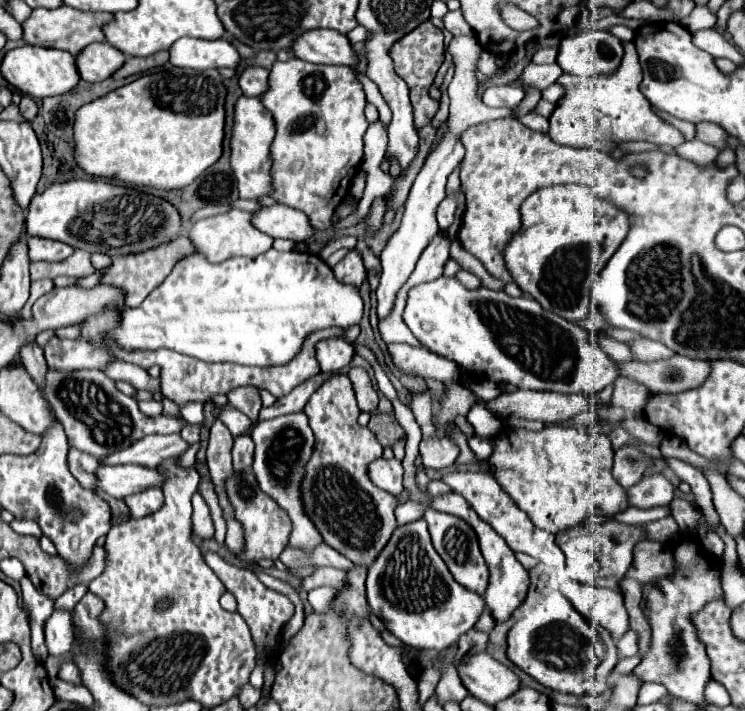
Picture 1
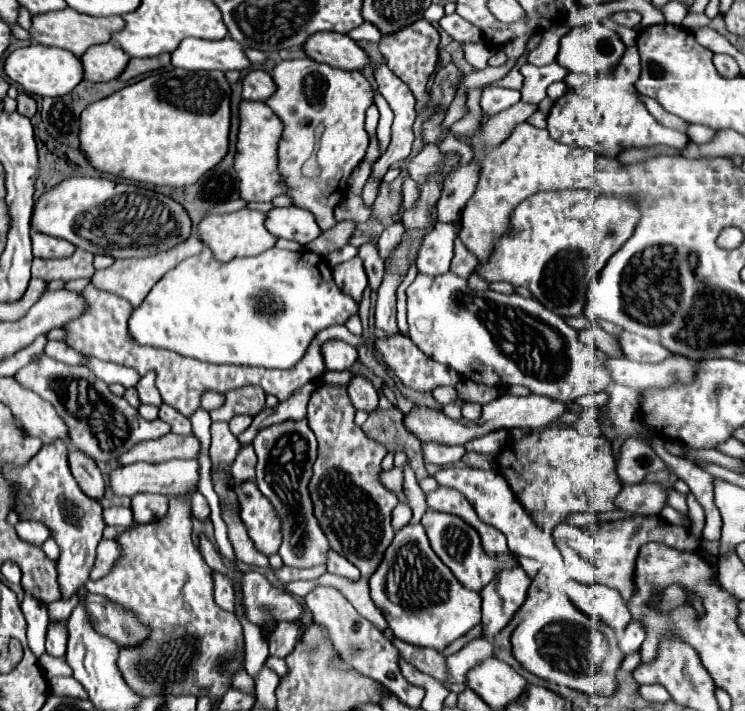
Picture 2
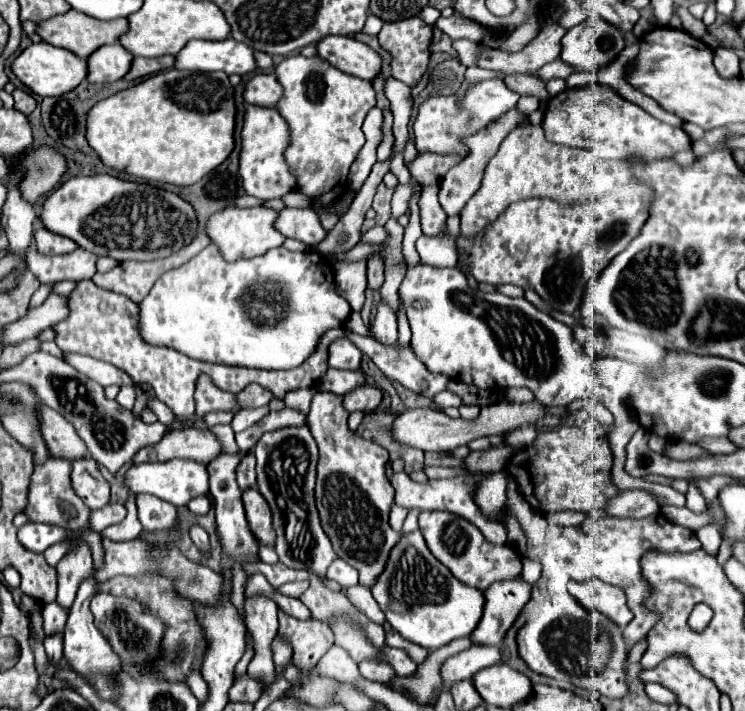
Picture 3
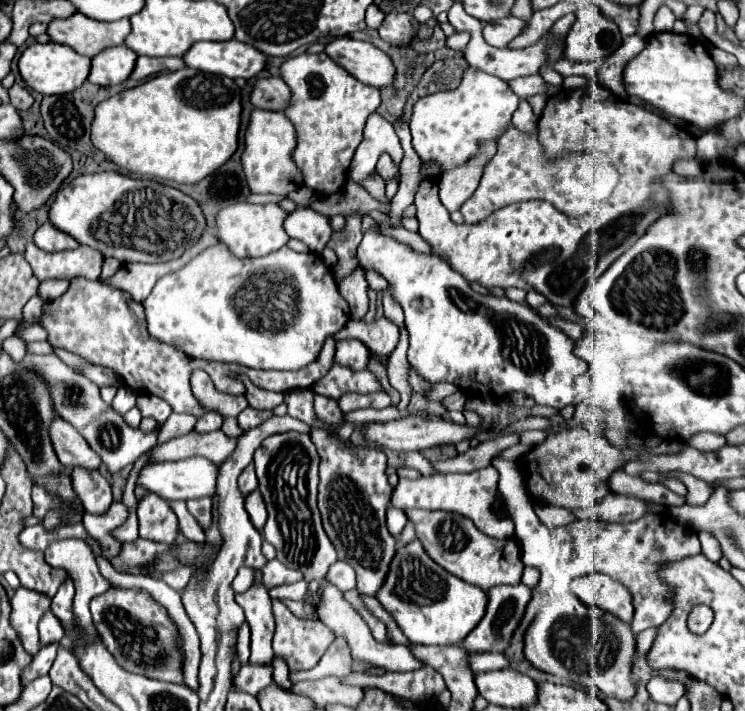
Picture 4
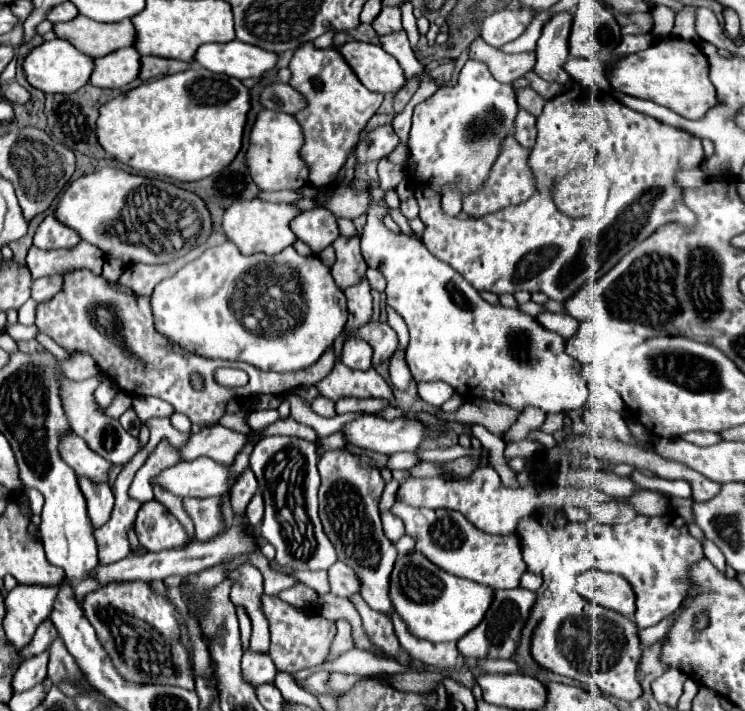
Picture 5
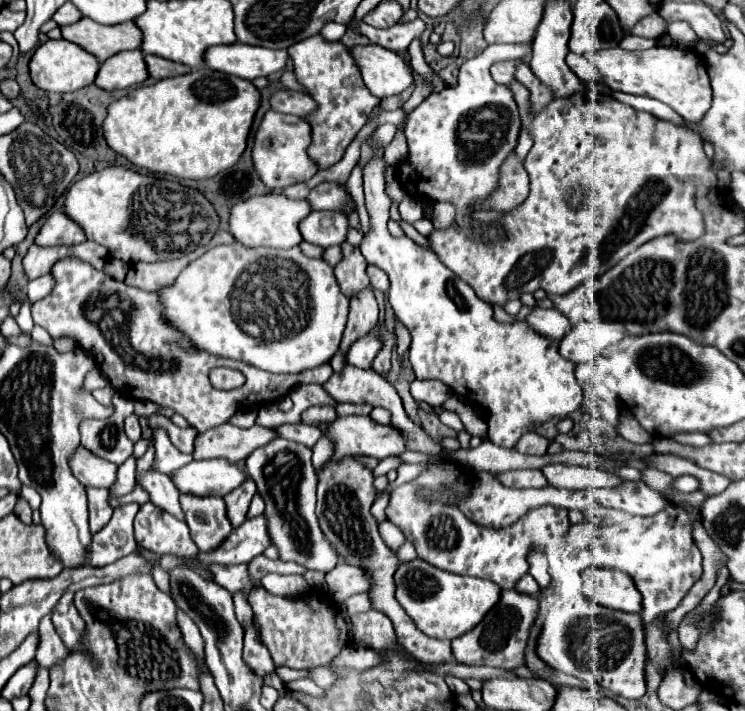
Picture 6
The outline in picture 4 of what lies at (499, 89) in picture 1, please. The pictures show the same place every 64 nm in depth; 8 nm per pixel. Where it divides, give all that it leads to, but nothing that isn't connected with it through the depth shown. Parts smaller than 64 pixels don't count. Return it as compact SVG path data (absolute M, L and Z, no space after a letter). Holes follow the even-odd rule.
M468 66L458 88L424 96L414 104L410 120L412 146L420 160L426 164L436 164L440 174L464 166L468 160L480 154L482 142L498 140L498 136L506 132L518 102L520 98L504 80L496 80L496 76Z

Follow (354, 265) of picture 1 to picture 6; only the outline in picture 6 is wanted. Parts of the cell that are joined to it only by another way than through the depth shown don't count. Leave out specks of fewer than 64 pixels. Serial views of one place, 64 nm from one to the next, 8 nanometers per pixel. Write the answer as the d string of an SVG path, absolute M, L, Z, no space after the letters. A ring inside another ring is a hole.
M372 288L364 290L362 294L358 294L356 298L350 300L350 314L348 314L348 324L344 330L344 340L340 344L342 356L346 358L350 346L366 336L374 326L378 324L378 304L376 298L372 294Z

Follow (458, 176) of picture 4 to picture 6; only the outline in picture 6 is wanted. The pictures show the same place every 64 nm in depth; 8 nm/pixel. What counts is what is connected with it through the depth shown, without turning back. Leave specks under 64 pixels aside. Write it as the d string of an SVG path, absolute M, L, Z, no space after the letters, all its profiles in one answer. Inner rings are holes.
M436 204L434 206L434 216L432 216L434 228L438 230L450 228L452 216L456 216L456 208L452 208L452 204Z

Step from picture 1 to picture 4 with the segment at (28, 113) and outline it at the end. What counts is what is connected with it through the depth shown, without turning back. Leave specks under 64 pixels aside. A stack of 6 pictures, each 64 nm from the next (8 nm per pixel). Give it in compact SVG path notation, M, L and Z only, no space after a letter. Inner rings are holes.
M14 84L10 90L8 90L8 96L10 96L10 104L16 108L16 110L28 110L34 102L34 98L28 94L26 88Z

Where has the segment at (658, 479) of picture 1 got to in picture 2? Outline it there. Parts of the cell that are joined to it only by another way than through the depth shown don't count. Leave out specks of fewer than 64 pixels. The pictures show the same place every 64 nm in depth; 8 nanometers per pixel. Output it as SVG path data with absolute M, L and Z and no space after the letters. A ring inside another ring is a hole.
M640 482L636 486L624 486L616 496L616 508L628 514L648 516L660 514L666 504L666 486Z

